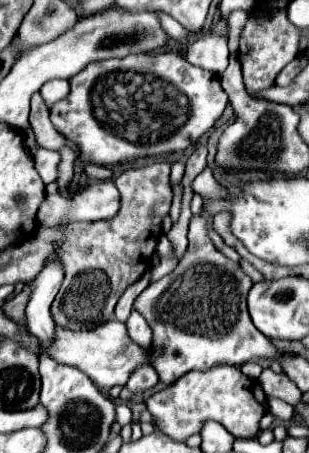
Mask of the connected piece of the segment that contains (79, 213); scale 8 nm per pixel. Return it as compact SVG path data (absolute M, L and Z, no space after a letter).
M92 181L82 193L64 199L58 193L46 195L38 209L36 221L40 227L54 227L72 221L100 221L118 213L120 195L114 181Z

